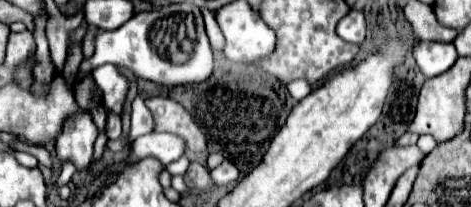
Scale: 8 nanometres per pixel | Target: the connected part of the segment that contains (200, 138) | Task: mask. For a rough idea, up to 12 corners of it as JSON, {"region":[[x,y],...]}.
{"region":[[165,97],[145,105],[155,131],[185,137],[187,149],[201,153],[205,135],[183,105]]}

